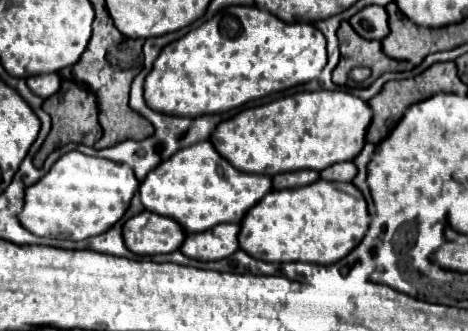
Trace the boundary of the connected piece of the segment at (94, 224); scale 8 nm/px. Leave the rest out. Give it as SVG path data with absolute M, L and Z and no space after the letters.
M68 152L40 182L26 190L20 222L36 236L86 240L110 230L128 210L136 190L138 180L130 166L110 162L106 158L86 156L82 152Z

